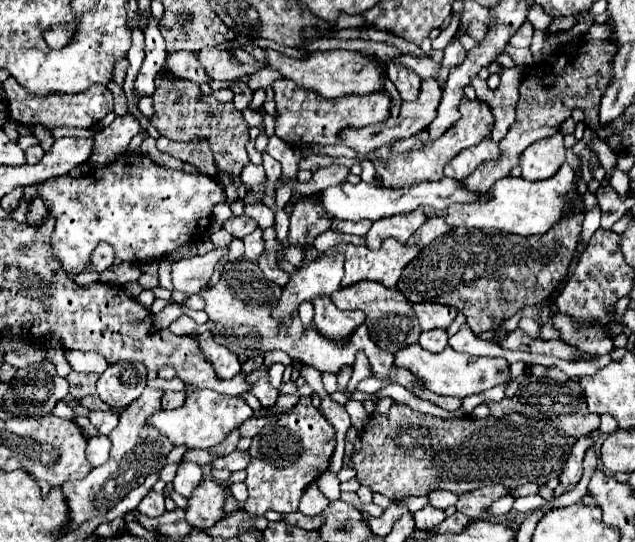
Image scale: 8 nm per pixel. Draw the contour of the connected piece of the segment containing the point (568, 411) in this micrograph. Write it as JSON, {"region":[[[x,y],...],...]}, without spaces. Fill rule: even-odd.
{"region":[[[528,374],[528,378],[520,384],[518,392],[512,398],[504,398],[500,402],[486,402],[486,406],[490,408],[492,416],[502,418],[506,414],[520,412],[520,414],[524,414],[528,418],[544,420],[546,424],[564,430],[564,434],[572,436],[572,438],[586,436],[592,430],[596,430],[598,424],[600,424],[600,416],[588,412],[584,392],[582,392],[582,388],[580,388],[580,384],[576,380],[568,380],[568,382],[560,384],[560,382],[554,382],[550,378],[536,378],[534,374]]]}

